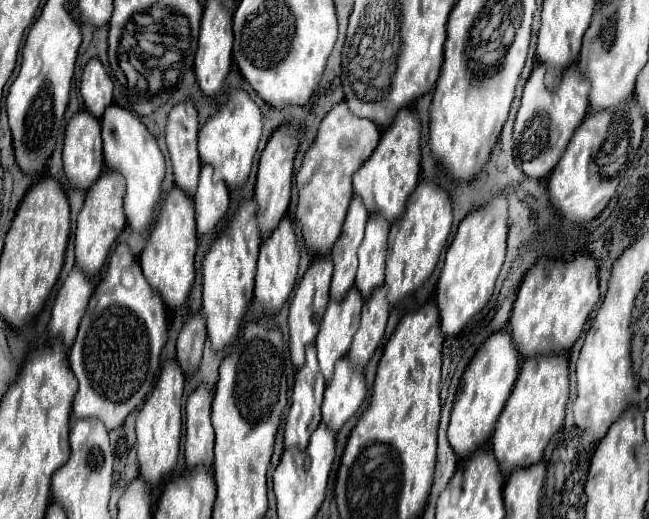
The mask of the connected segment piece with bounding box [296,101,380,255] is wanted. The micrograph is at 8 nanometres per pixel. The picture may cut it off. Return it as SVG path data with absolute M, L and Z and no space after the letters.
M342 101L334 105L318 127L316 141L304 155L302 169L298 171L298 209L296 219L302 227L304 243L312 255L328 255L340 235L348 203L352 199L352 175L372 155L380 139L380 129L370 119L360 119L350 113Z

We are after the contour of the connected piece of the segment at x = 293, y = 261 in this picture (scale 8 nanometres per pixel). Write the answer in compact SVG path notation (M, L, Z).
M284 217L276 231L272 231L272 235L262 243L260 247L260 257L258 257L258 275L256 275L256 291L254 291L254 299L264 305L264 309L270 315L276 315L282 305L286 303L288 295L294 289L296 283L296 273L298 273L298 261L300 261L300 253L298 253L298 245L296 245L296 235L294 235L294 227L290 223L288 217Z

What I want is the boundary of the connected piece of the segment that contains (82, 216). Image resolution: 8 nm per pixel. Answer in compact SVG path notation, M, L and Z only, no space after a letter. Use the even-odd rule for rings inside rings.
M104 169L104 173L100 175L100 181L96 181L92 189L88 189L84 207L78 213L78 221L76 221L76 265L78 269L84 269L86 275L96 275L100 267L104 265L112 243L122 233L124 225L126 225L124 177L120 177L120 173L116 173L114 169Z

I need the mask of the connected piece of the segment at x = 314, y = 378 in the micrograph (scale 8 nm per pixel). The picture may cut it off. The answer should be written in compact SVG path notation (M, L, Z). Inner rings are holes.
M306 349L306 363L298 369L292 389L292 405L284 427L284 445L304 449L321 421L322 393L326 381L318 369L316 349Z

